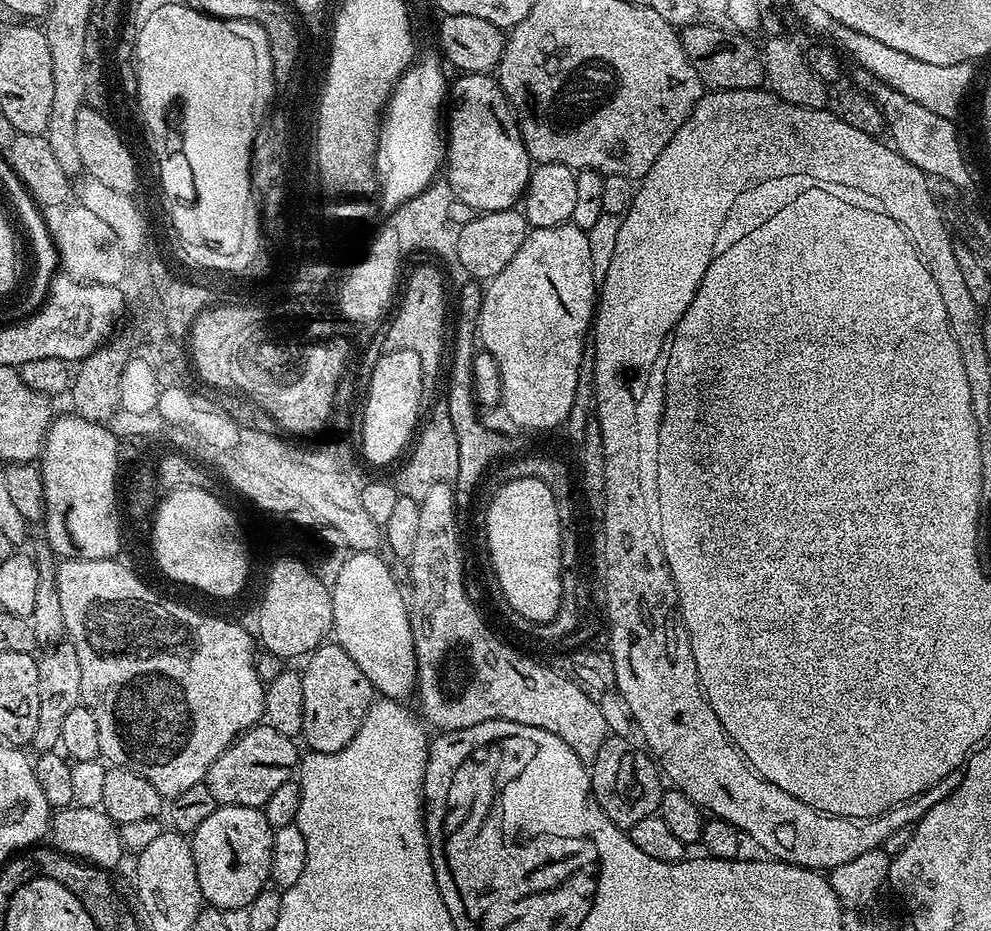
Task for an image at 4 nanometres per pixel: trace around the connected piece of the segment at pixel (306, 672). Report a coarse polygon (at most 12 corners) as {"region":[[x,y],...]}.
{"region":[[335,642],[302,668],[302,740],[334,754],[356,737],[372,683]]}

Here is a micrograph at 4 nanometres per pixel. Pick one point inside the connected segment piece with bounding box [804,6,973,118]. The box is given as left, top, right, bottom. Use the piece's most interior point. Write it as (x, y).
(940, 88)

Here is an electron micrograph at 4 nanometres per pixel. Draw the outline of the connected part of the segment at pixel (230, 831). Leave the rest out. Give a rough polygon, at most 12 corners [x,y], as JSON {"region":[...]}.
{"region":[[217,806],[190,837],[200,895],[247,908],[272,874],[259,808]]}

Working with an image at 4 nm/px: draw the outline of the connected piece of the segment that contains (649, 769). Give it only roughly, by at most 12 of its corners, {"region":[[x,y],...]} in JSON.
{"region":[[610,734],[590,761],[590,792],[622,829],[660,807],[662,772]]}

